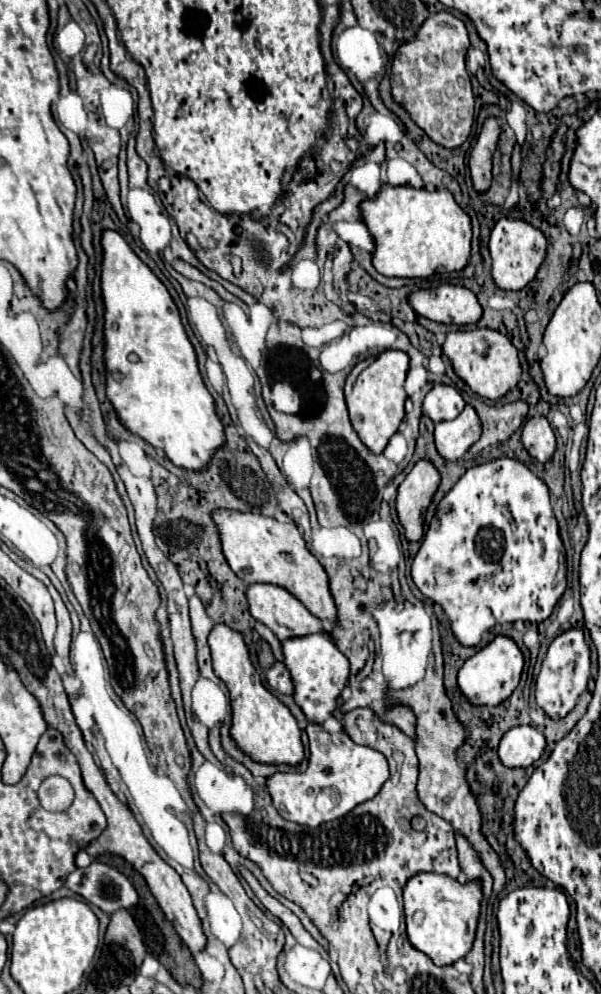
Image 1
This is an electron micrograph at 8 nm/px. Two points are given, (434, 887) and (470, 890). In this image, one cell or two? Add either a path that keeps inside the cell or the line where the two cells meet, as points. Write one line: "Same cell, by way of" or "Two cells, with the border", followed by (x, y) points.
Same cell, by way of (452, 889)

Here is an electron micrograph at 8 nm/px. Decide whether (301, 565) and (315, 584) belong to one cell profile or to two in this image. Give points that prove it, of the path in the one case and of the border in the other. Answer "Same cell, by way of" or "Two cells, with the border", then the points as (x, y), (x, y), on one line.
Same cell, by way of (308, 574)

